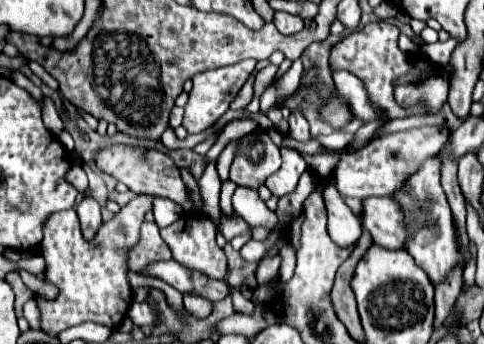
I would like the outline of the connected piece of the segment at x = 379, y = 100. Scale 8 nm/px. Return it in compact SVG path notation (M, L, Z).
M373 21L373 23L367 23L359 31L347 33L337 45L333 45L331 47L331 59L329 59L329 65L333 69L347 69L363 81L363 85L371 97L371 105L381 109L383 115L387 115L387 119L419 115L423 109L421 105L415 105L411 109L403 109L393 101L393 89L395 89L393 79L405 75L415 65L411 55L405 55L397 47L397 37L399 37L399 27L395 27L387 21Z

